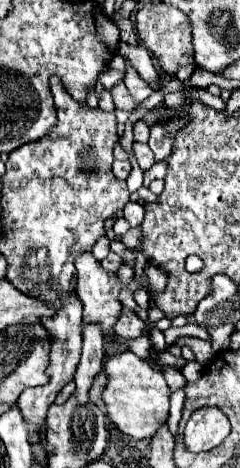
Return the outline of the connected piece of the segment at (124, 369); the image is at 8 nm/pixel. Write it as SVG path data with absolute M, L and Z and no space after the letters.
M129 351L109 357L103 363L103 369L107 373L107 383L101 391L101 397L107 405L107 417L121 433L133 439L151 439L169 417L171 389L167 387L163 373Z

